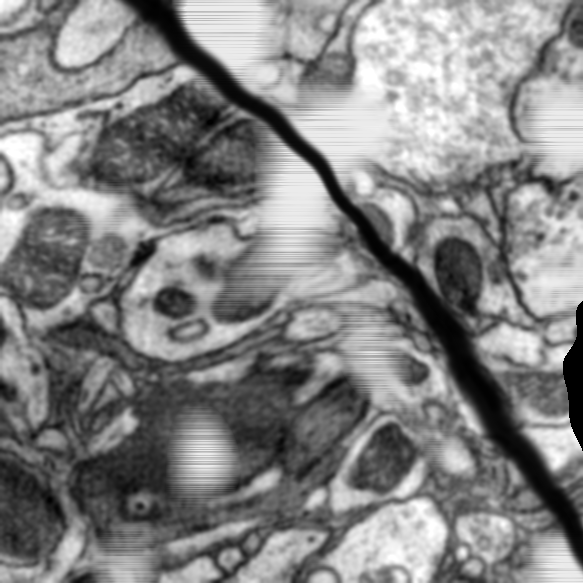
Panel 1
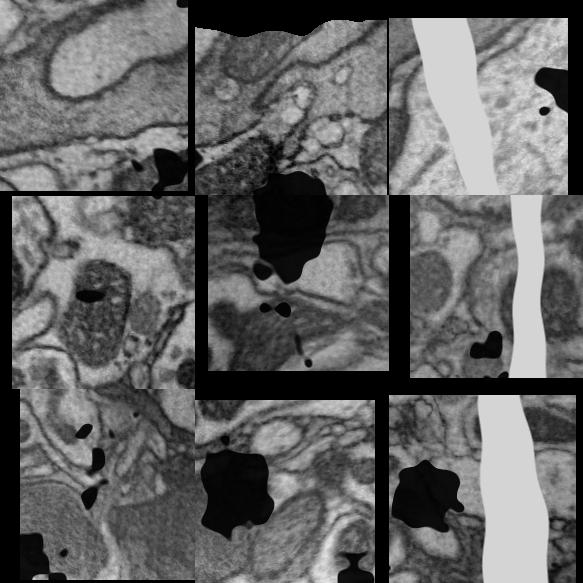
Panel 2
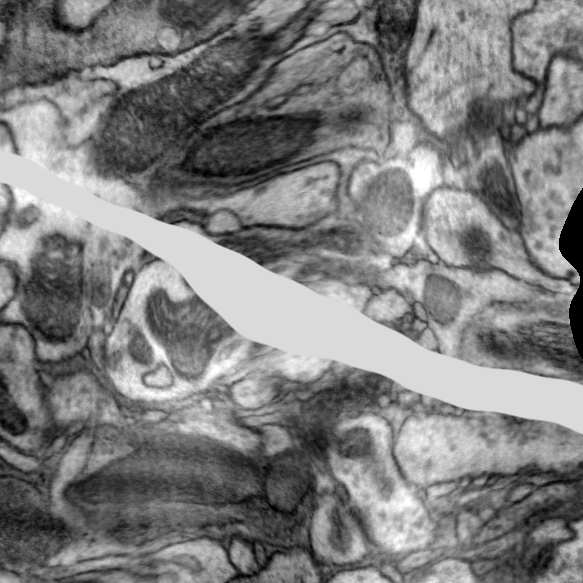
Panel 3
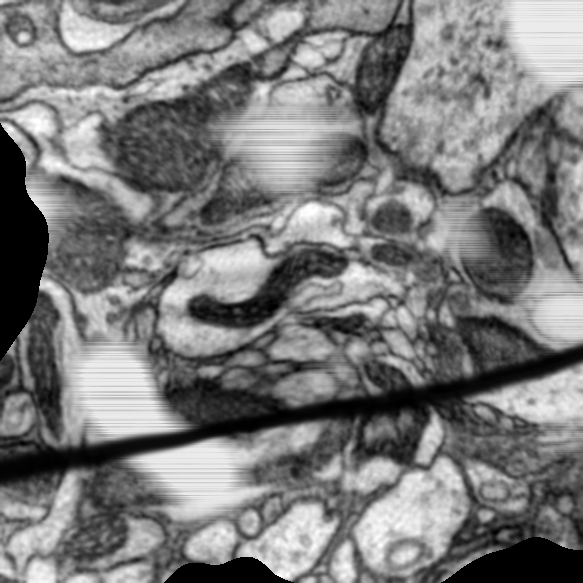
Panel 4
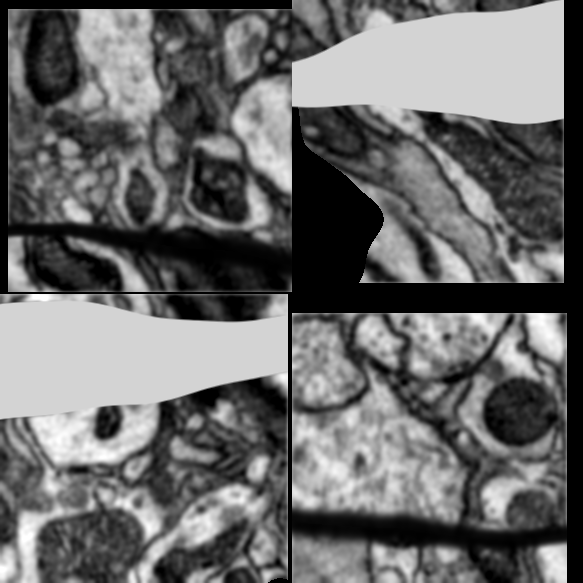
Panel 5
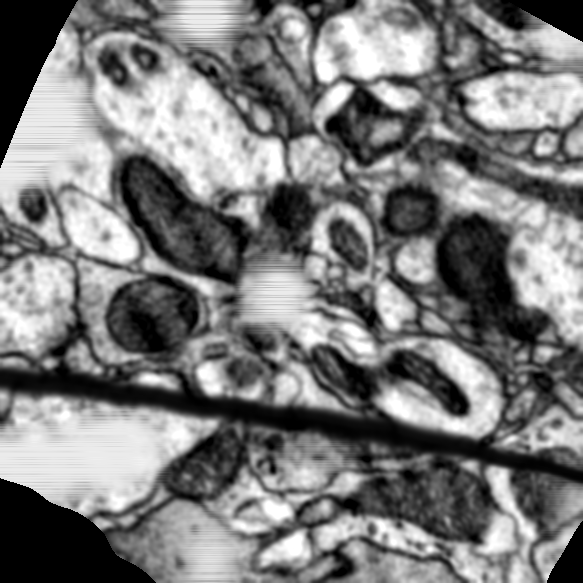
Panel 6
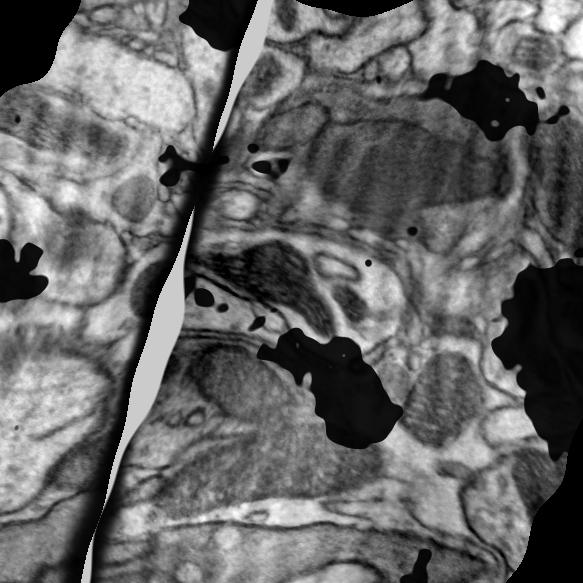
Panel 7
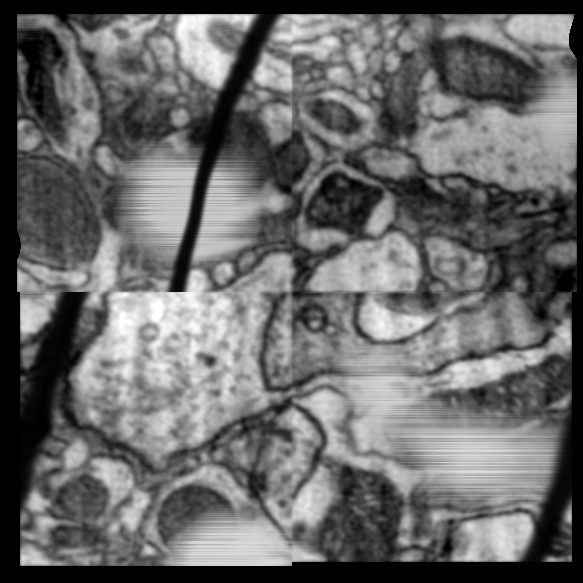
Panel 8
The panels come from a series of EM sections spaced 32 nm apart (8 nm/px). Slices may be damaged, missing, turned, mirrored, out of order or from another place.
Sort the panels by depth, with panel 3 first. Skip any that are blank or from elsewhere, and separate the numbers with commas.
3, 7, 2, 1, 5, 8, 4, 6

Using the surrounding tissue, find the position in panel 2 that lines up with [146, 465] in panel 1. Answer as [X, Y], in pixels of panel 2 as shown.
[170, 528]

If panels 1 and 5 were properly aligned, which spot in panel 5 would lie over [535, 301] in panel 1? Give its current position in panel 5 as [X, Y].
[499, 317]

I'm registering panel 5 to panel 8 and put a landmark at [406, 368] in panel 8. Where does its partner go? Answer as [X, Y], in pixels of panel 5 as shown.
[494, 251]

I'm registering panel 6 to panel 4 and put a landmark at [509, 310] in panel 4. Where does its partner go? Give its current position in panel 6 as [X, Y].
[164, 270]

